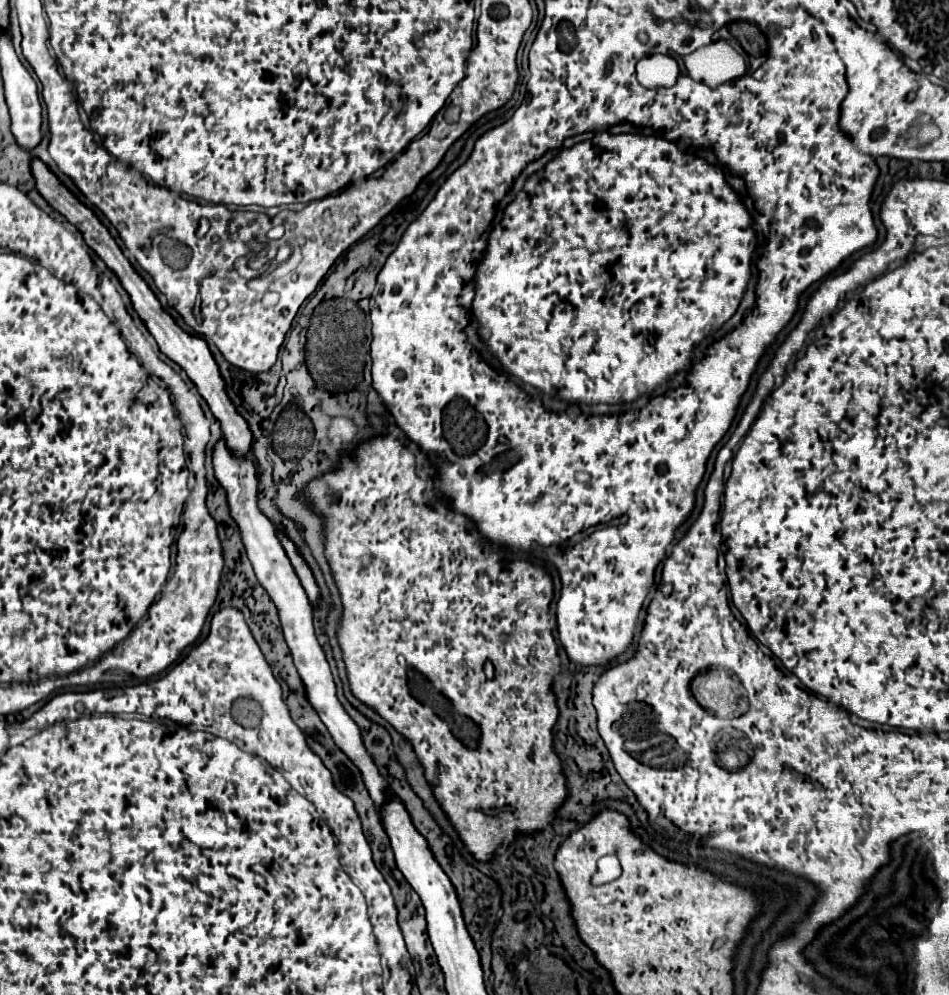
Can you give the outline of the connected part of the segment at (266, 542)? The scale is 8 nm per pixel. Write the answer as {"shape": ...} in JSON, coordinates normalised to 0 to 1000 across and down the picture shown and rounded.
{"shape":[[[235,442],[227,448],[224,466],[227,466],[227,480],[239,492],[241,513],[243,513],[243,519],[254,533],[254,541],[256,541],[260,559],[267,567],[269,579],[275,585],[275,589],[283,595],[288,605],[292,607],[294,623],[296,623],[296,629],[298,629],[298,635],[300,635],[300,645],[302,645],[302,649],[309,657],[311,671],[313,671],[313,675],[315,675],[315,679],[317,679],[317,683],[323,691],[323,704],[334,714],[336,722],[345,730],[353,748],[380,772],[380,778],[385,780],[385,790],[389,792],[389,798],[391,798],[395,810],[401,812],[408,786],[404,784],[404,780],[399,778],[391,760],[387,758],[387,754],[380,746],[380,736],[378,736],[376,728],[361,714],[361,710],[355,702],[355,691],[353,691],[353,683],[351,683],[347,665],[345,665],[342,655],[336,649],[332,635],[330,635],[330,611],[328,611],[328,607],[321,599],[321,593],[317,591],[317,585],[313,583],[313,577],[309,575],[309,569],[305,567],[305,561],[300,559],[300,553],[296,551],[296,545],[290,539],[290,529],[286,527],[286,523],[273,511],[273,482],[271,482],[269,468],[262,466],[262,462],[246,462],[246,458],[243,458],[243,454],[237,448]]]}

